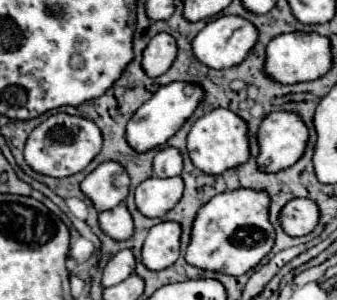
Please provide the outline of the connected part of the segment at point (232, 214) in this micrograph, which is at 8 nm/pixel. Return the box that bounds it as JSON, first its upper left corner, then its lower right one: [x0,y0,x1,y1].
[186,189,274,275]

